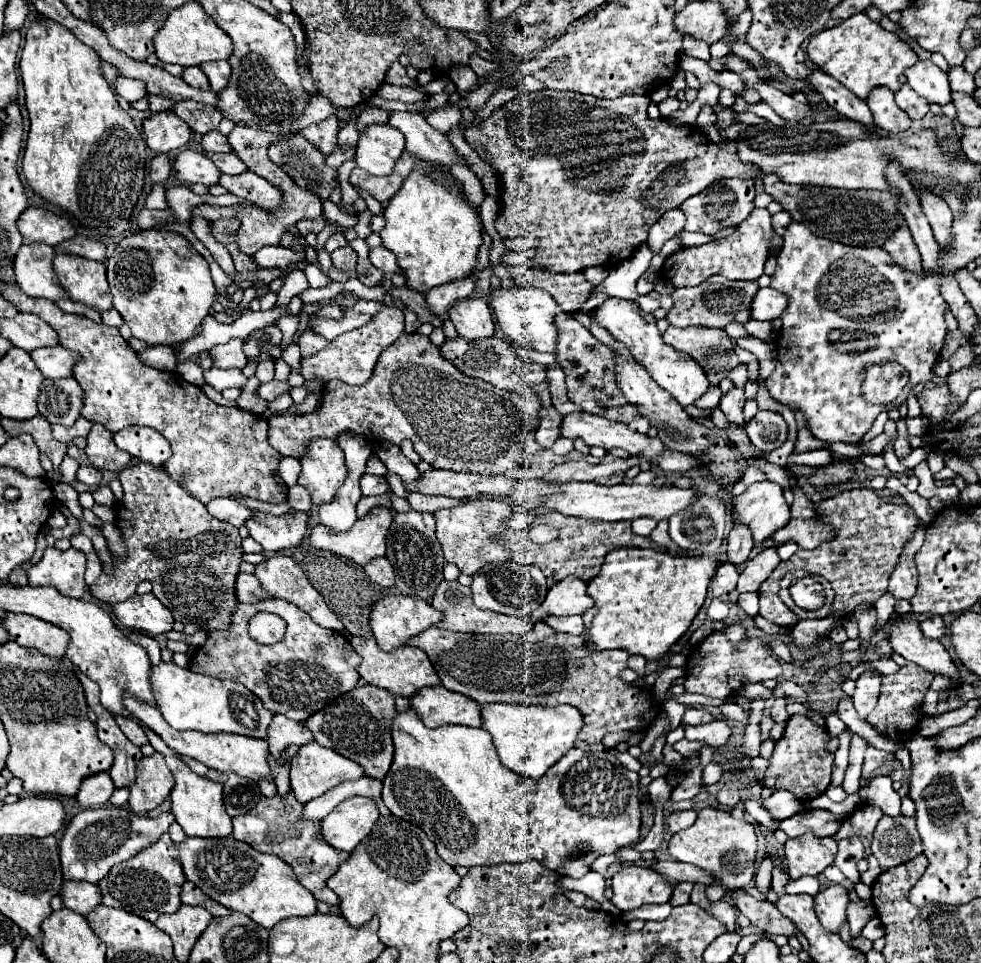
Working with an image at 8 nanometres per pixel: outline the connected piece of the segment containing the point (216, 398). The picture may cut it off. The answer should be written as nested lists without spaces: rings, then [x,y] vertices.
[[[203,386],[203,392],[213,400],[213,402],[217,402],[217,404],[221,404],[221,406],[229,406],[229,408],[237,408],[237,404],[235,402],[231,402],[231,400],[225,400],[217,390],[213,390],[211,386]]]

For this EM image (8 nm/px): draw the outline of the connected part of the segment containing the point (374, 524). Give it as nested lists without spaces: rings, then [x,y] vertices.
[[[375,506],[373,510],[369,510],[363,518],[357,518],[357,522],[353,524],[351,530],[347,532],[331,532],[327,526],[319,524],[311,530],[311,546],[319,548],[319,550],[329,550],[335,554],[341,554],[345,558],[353,558],[353,562],[365,566],[371,558],[377,556],[385,556],[385,538],[387,538],[387,530],[391,526],[391,512],[383,506]]]

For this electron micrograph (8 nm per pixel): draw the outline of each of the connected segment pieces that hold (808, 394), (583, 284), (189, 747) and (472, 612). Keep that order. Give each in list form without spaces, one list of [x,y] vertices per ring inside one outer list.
[[[791,222],[789,228],[785,230],[785,236],[783,236],[783,248],[779,250],[777,254],[777,268],[771,276],[771,288],[783,292],[787,298],[789,298],[789,304],[787,308],[783,310],[781,314],[781,322],[783,322],[783,328],[775,340],[775,348],[777,348],[777,366],[773,370],[773,374],[765,380],[765,386],[769,388],[771,392],[771,398],[789,406],[791,410],[801,410],[803,412],[803,418],[805,418],[805,424],[809,428],[809,432],[823,440],[823,442],[847,442],[847,444],[859,444],[861,438],[869,432],[869,428],[873,426],[875,418],[879,416],[879,408],[865,402],[861,398],[861,384],[863,384],[863,378],[865,378],[865,370],[869,366],[875,366],[875,364],[887,364],[887,362],[897,362],[901,364],[907,372],[909,372],[909,388],[903,389],[895,402],[887,404],[889,406],[900,406],[906,399],[913,386],[917,384],[925,384],[929,380],[935,378],[933,374],[933,364],[939,360],[939,354],[941,354],[941,346],[943,346],[943,340],[945,340],[945,334],[947,334],[947,324],[945,324],[945,310],[949,308],[949,304],[943,300],[941,296],[941,276],[935,274],[935,272],[925,272],[925,270],[919,270],[919,272],[911,272],[911,270],[903,270],[889,254],[887,250],[883,248],[859,248],[859,246],[845,246],[845,244],[837,244],[837,242],[831,242],[827,238],[821,238],[821,236],[815,236],[811,230],[807,230],[803,224],[799,222]]]
[[[531,268],[525,274],[517,276],[515,282],[519,286],[537,286],[547,290],[557,300],[561,310],[569,314],[581,312],[583,304],[589,300],[591,292],[595,290],[595,286],[589,284],[581,272],[559,274],[559,272]]]
[[[125,692],[123,694],[123,704],[125,708],[137,716],[145,726],[149,726],[157,736],[161,736],[161,740],[173,748],[179,754],[191,756],[199,762],[203,762],[207,768],[219,770],[219,772],[235,772],[239,776],[247,776],[251,780],[261,780],[261,778],[273,778],[269,764],[267,764],[267,754],[269,754],[269,746],[265,740],[259,738],[249,738],[249,736],[239,736],[239,734],[227,734],[227,732],[217,732],[217,734],[201,734],[201,732],[179,732],[173,730],[161,716],[161,712],[157,710],[157,706],[147,704],[137,700],[133,694]]]
[[[443,580],[437,586],[437,592],[431,600],[431,606],[443,612],[443,620],[437,624],[443,630],[451,632],[473,632],[473,634],[527,634],[531,630],[531,622],[517,618],[517,616],[505,616],[497,612],[487,612],[477,606],[473,606],[471,590],[467,586],[461,586],[457,580]]]

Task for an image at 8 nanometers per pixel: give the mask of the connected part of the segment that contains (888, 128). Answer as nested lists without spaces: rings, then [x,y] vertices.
[[[883,86],[873,90],[873,94],[869,94],[867,98],[867,106],[873,112],[873,118],[877,122],[877,126],[885,132],[889,132],[891,136],[909,130],[911,120],[907,118],[907,114],[895,104],[893,92],[885,90]]]

